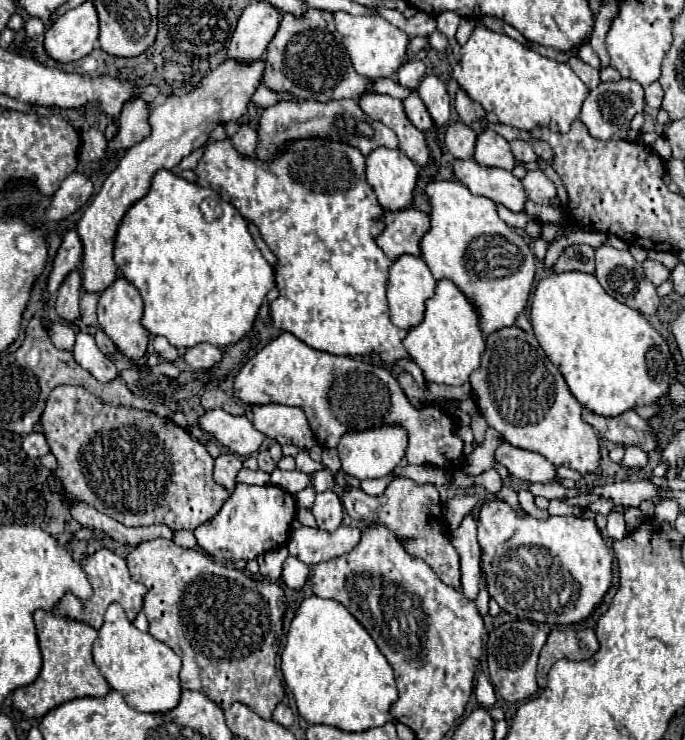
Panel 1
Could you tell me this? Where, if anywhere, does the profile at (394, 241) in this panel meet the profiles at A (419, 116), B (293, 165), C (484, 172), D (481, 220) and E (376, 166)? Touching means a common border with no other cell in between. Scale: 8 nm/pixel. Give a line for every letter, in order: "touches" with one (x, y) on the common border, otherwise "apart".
A: apart
B: touches (378, 234)
C: apart
D: touches (422, 235)
E: touches (397, 210)

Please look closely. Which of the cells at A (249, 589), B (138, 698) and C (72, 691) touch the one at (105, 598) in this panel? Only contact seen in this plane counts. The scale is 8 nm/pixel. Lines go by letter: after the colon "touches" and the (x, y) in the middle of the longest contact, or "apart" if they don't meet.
A: touches (136, 581)
B: touches (122, 609)
C: touches (75, 619)

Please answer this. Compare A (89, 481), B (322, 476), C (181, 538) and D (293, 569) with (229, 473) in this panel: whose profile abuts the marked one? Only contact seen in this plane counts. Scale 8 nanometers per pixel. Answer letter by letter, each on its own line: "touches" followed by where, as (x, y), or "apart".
A: touches (216, 481)
B: apart
C: apart
D: apart

